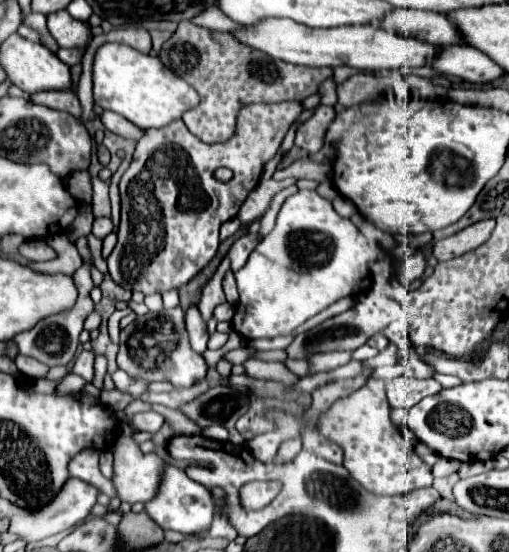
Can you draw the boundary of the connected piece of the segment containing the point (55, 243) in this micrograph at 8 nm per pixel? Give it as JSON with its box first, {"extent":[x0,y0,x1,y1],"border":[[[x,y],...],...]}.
{"extent":[30,233,82,275],"border":[[[64,233],[50,237],[50,247],[58,253],[56,259],[44,261],[44,263],[30,263],[34,271],[40,273],[66,273],[72,275],[78,267],[82,267],[82,257],[78,255],[76,247],[66,239]]]}

